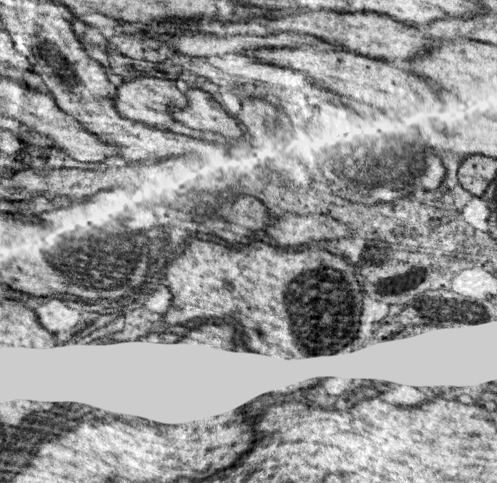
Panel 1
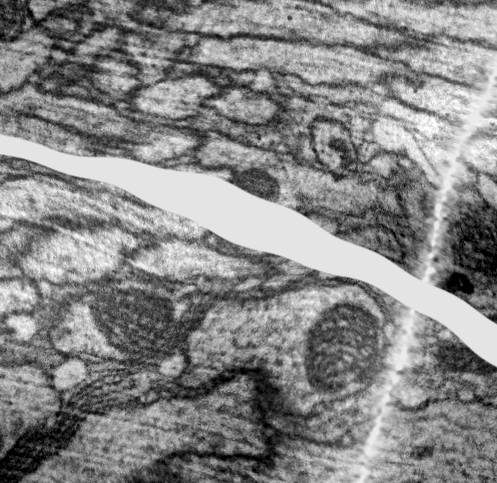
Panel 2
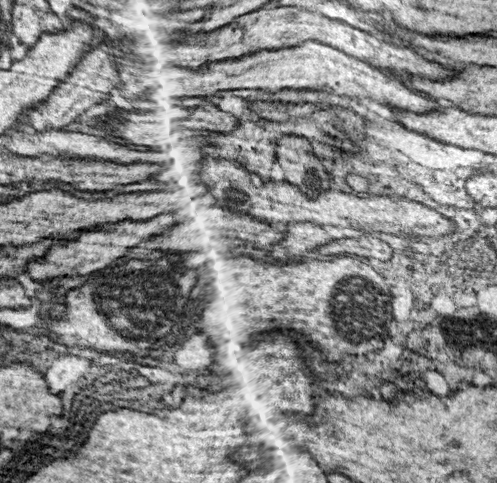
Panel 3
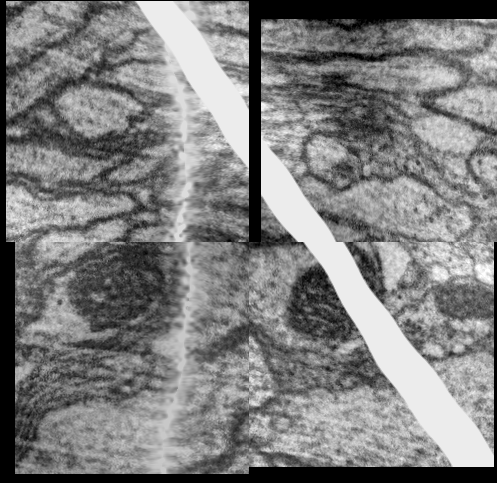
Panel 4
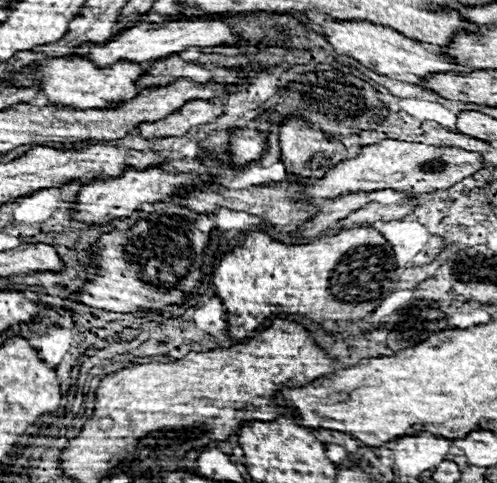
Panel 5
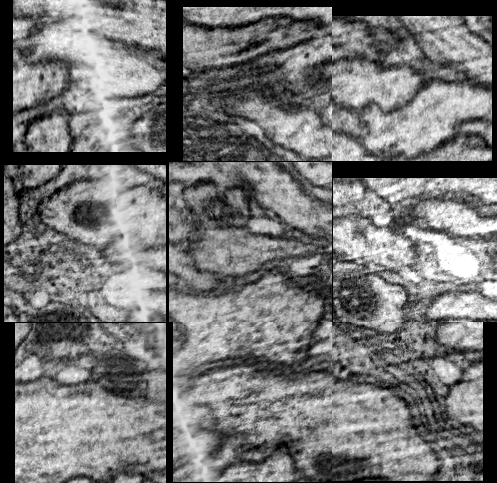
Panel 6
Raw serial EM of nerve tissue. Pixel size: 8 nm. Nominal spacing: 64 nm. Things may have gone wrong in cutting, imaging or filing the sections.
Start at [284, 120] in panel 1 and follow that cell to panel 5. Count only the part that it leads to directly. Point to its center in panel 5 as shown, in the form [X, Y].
[306, 151]

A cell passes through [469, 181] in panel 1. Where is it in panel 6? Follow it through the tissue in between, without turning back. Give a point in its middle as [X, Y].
[44, 143]

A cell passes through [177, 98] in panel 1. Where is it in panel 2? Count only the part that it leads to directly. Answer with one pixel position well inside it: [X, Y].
[178, 98]

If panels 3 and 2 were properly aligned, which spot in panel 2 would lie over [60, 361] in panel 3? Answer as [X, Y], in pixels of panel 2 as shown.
[65, 368]

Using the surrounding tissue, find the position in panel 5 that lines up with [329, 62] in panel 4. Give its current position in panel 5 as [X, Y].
[299, 18]

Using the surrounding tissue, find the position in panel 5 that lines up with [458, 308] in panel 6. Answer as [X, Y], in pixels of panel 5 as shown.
[42, 258]

